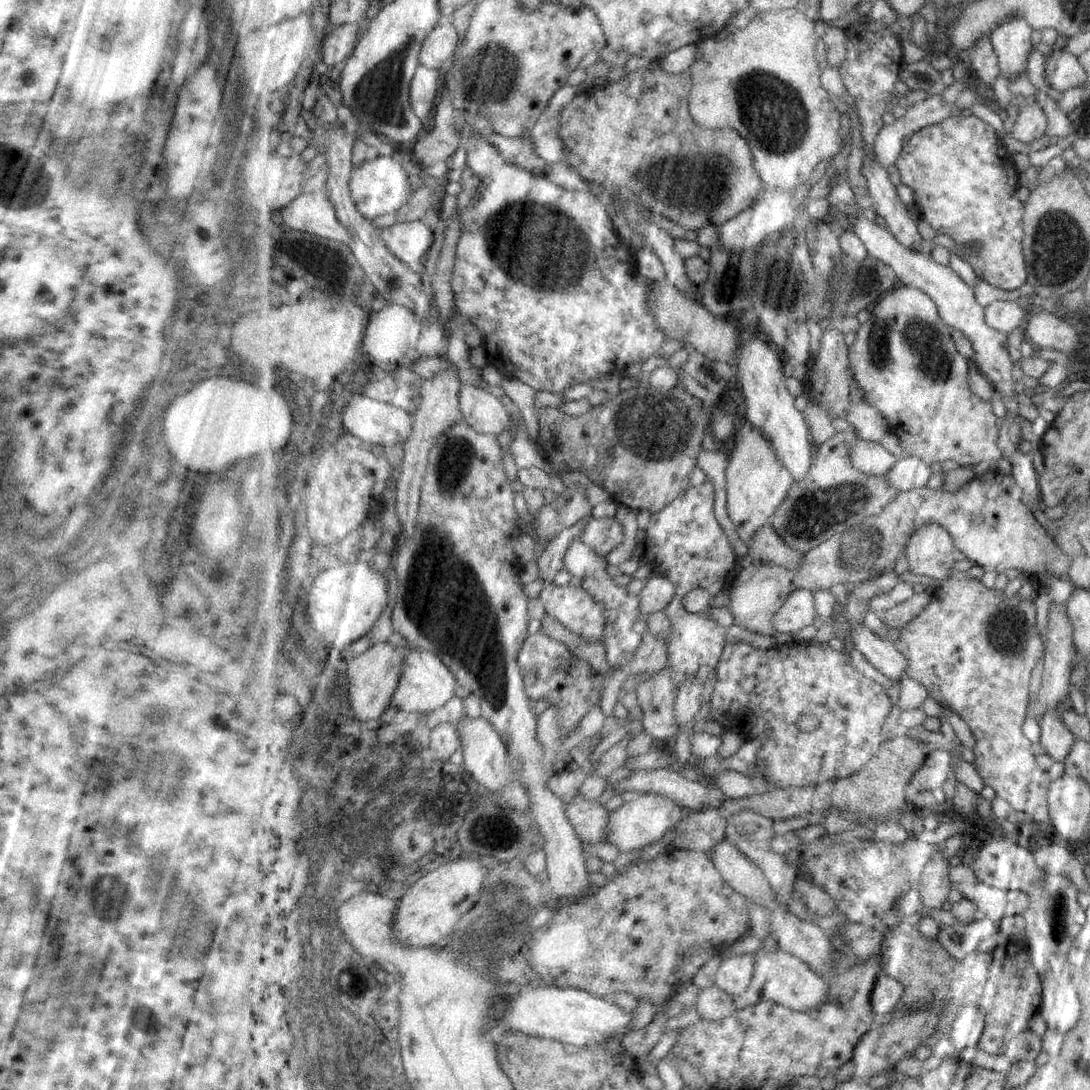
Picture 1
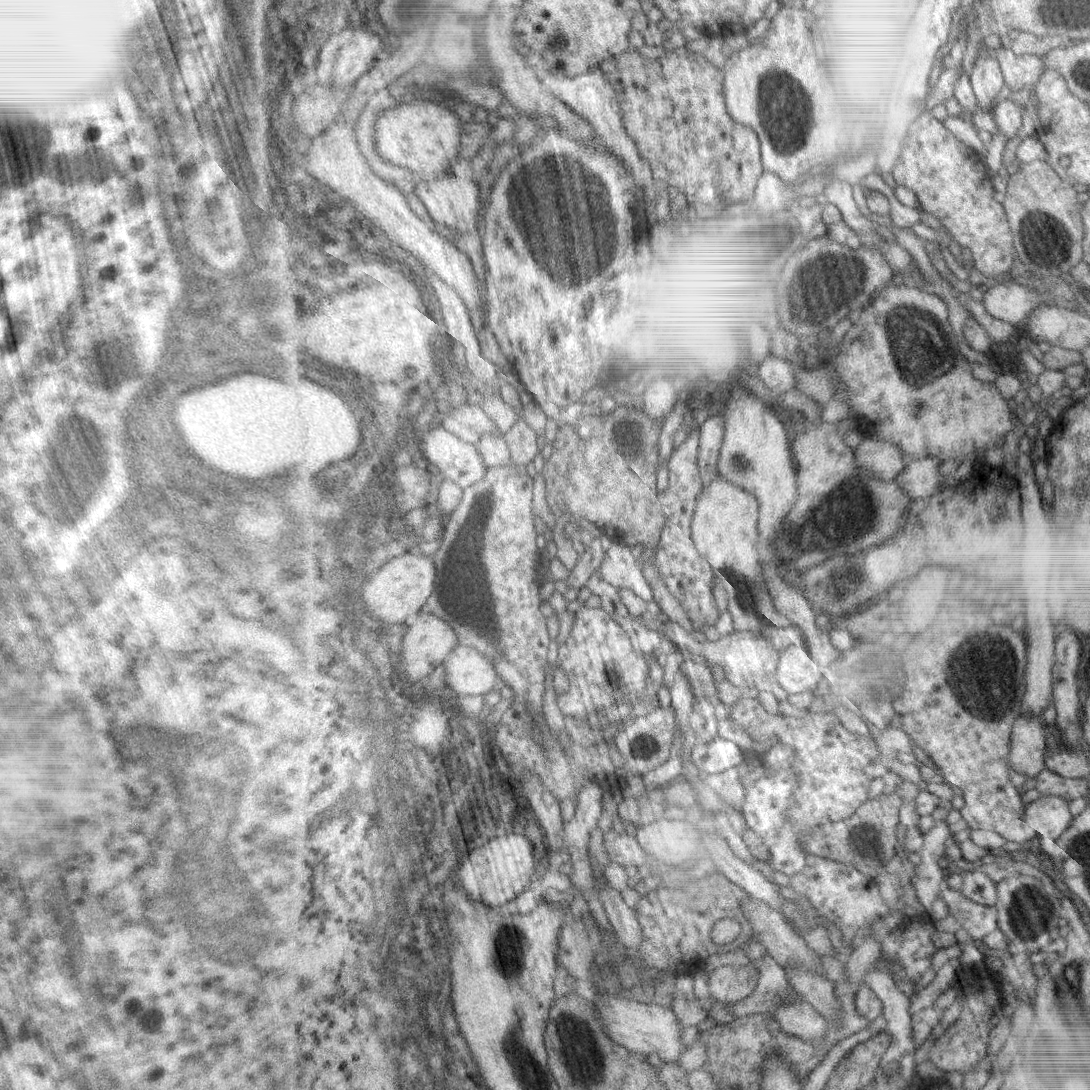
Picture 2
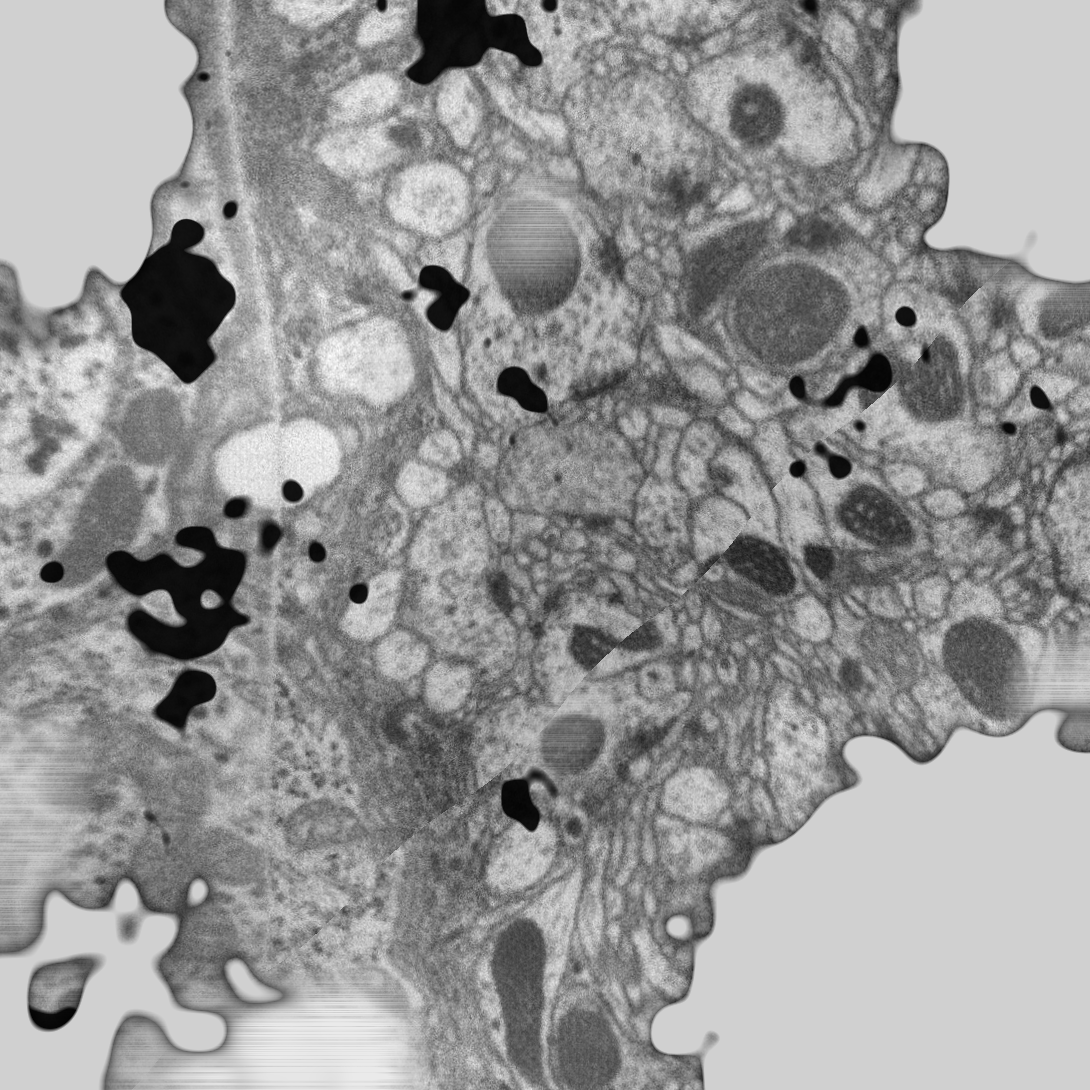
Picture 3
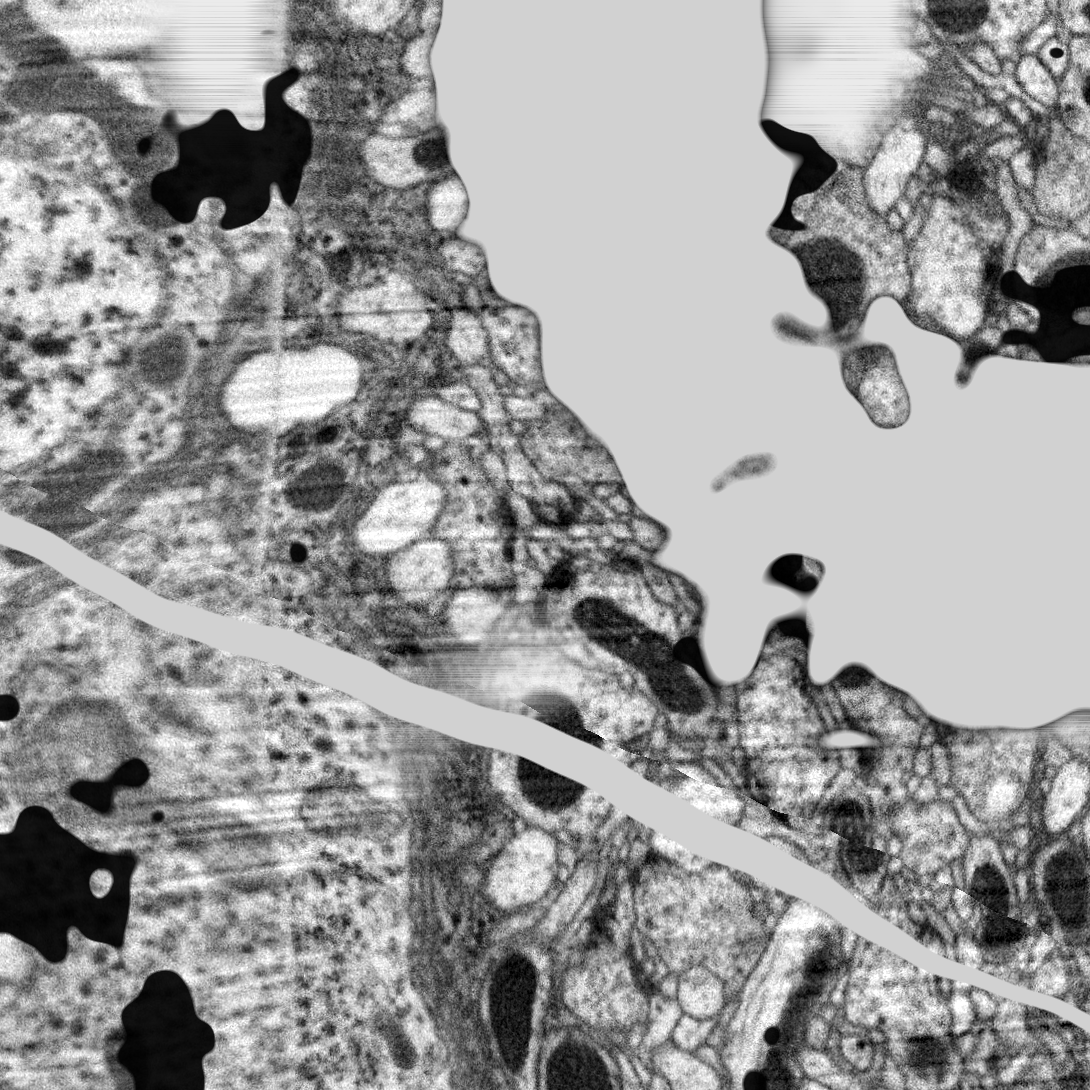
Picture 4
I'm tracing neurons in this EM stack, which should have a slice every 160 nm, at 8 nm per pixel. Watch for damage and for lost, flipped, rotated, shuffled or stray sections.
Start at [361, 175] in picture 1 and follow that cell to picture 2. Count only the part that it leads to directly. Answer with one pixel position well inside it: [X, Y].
[422, 137]

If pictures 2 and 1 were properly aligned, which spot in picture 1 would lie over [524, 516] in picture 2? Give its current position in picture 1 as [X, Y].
[500, 492]

